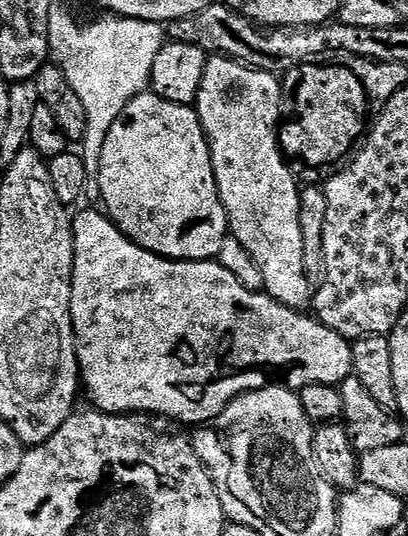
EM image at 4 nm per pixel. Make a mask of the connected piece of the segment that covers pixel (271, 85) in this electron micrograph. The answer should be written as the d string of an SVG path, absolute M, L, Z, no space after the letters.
M213 55L206 62L202 86L198 90L196 113L204 136L212 146L212 165L220 201L228 215L228 231L234 239L246 246L246 254L254 258L258 274L262 274L263 291L271 300L288 308L304 310L313 303L314 284L308 281L310 269L302 254L302 226L298 222L301 185L296 185L292 172L287 168L286 157L280 147L278 129L282 123L282 84L271 72L248 68L237 60Z

